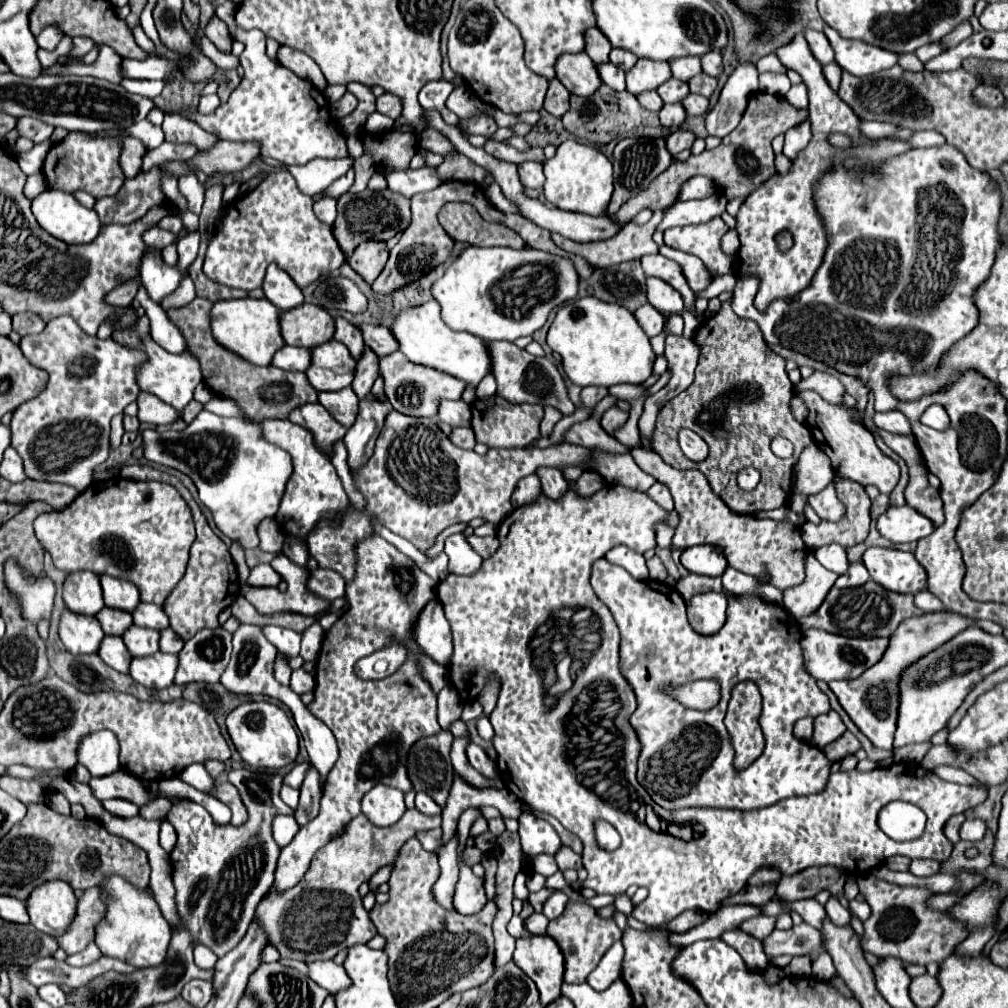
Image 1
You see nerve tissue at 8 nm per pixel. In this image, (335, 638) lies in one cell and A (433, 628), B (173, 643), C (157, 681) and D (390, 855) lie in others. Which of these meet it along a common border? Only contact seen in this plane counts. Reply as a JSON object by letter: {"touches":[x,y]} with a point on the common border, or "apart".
{"A":{"touches":[415,621]},"B":"apart","C":"apart","D":{"touches":[305,872]}}

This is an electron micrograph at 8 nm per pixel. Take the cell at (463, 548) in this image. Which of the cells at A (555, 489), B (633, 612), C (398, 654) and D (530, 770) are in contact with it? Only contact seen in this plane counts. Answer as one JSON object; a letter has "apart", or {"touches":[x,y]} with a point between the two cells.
{"A":"apart","B":"apart","C":"apart","D":{"touches":[469,574]}}

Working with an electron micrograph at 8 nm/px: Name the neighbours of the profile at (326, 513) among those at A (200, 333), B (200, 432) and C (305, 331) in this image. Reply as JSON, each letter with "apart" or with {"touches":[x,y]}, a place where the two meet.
{"A":{"touches":[273,418]},"B":{"touches":[290,460]},"C":"apart"}

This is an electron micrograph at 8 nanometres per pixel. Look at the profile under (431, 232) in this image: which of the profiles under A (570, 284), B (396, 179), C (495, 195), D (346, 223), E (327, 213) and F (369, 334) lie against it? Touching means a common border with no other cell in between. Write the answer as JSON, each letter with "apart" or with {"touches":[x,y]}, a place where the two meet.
{"A":{"touches":[560,256]},"B":{"touches":[427,191]},"C":{"touches":[495,206]},"D":{"touches":[410,214]},"E":"apart","F":"apart"}

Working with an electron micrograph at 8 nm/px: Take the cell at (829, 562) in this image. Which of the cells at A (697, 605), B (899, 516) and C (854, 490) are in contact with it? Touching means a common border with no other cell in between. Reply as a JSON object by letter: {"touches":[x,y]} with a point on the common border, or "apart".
{"A":"apart","B":"apart","C":{"touches":[839,545]}}

